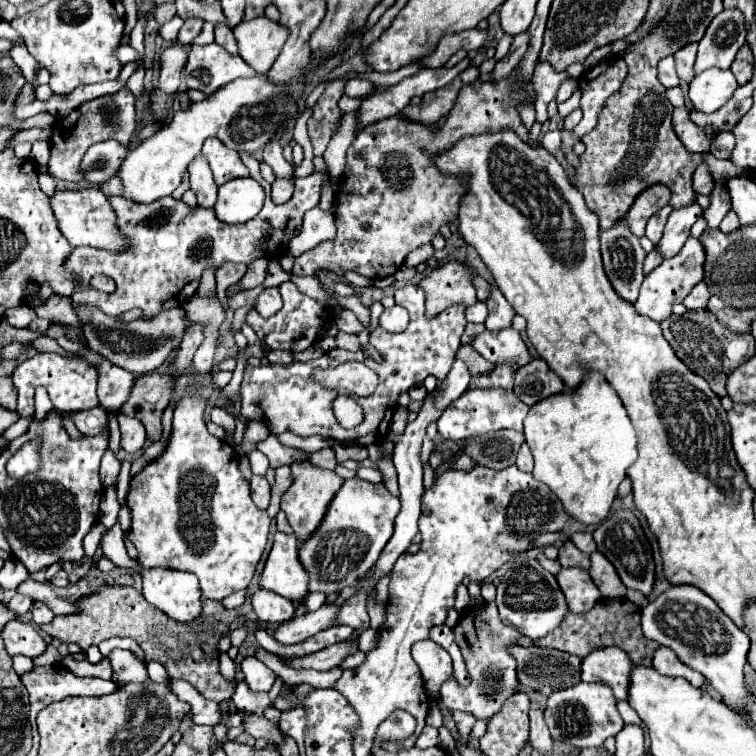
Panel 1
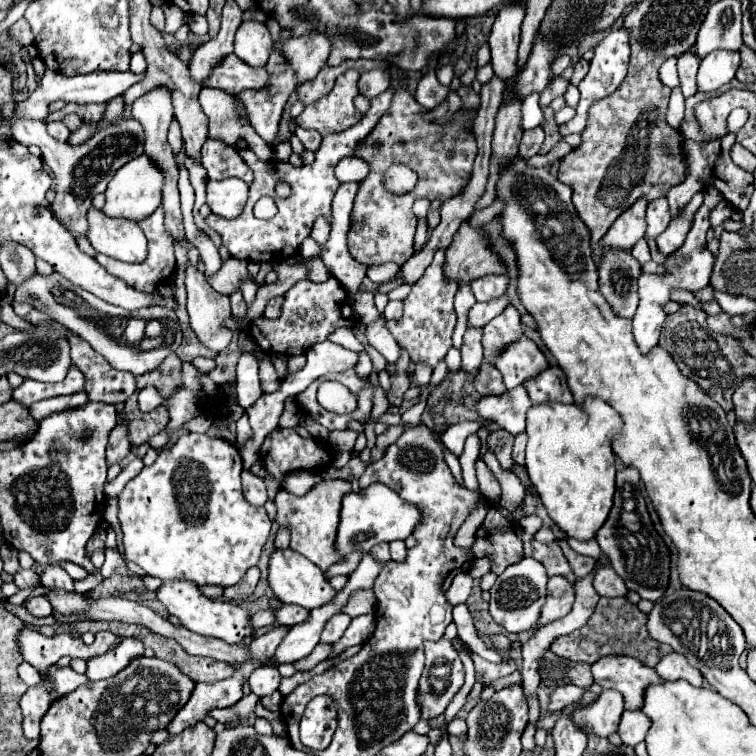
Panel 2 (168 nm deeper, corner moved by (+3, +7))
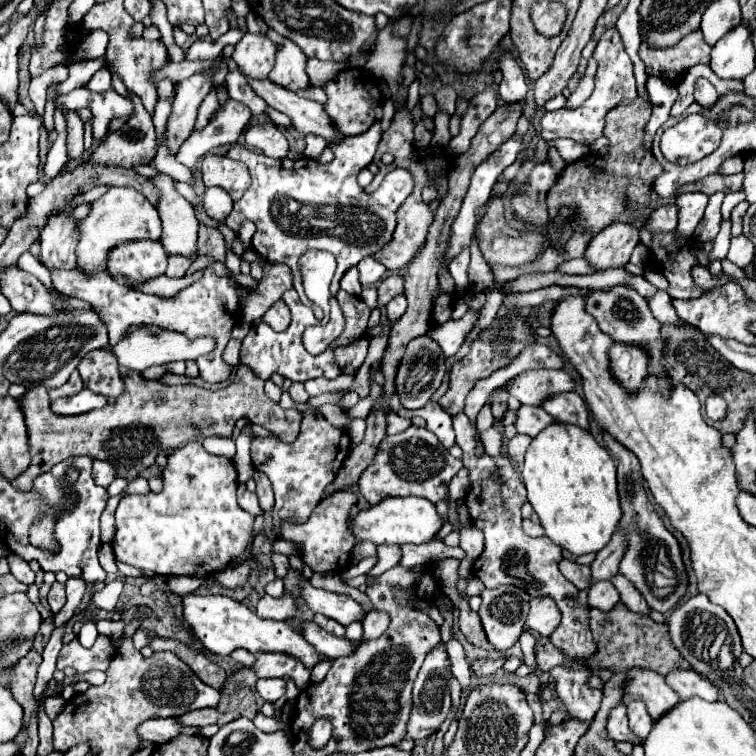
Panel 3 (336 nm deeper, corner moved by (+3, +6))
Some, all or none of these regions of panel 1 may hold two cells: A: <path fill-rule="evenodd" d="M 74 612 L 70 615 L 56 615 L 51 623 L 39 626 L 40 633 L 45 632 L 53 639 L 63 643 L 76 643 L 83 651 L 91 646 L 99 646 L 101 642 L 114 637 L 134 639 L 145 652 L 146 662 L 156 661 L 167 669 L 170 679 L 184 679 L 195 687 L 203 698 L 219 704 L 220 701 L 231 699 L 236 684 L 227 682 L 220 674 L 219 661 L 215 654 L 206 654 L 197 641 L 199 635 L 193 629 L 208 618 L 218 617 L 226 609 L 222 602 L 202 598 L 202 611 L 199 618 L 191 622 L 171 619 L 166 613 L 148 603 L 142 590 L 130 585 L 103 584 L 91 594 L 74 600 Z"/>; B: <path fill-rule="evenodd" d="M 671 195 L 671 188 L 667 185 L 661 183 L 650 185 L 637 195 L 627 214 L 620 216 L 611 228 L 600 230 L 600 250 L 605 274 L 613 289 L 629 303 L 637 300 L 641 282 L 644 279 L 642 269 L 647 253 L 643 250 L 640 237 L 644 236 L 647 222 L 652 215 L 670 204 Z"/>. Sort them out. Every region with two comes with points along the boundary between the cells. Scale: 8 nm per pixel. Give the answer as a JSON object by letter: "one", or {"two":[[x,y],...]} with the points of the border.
{"A":"one","B":{"two":[[626,214],[628,227],[639,237]]}}

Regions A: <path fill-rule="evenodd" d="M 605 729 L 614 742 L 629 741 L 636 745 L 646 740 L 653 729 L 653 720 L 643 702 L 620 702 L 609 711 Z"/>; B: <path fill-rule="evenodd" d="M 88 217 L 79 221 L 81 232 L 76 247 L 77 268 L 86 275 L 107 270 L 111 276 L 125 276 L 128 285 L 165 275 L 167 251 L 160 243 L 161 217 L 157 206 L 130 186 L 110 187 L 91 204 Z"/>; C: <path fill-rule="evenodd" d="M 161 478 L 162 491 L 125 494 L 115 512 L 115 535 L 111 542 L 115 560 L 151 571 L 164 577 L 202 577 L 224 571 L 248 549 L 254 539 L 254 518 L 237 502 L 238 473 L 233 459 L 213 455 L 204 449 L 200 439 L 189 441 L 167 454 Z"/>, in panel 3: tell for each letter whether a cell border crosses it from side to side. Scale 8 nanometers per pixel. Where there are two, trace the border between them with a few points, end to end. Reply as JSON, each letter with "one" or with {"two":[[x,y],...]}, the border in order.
{"A":{"two":[[627,704],[626,717],[628,727],[641,741]]},"B":{"two":[[158,240],[146,238],[129,239],[116,244],[106,254],[107,269]]},"C":"one"}

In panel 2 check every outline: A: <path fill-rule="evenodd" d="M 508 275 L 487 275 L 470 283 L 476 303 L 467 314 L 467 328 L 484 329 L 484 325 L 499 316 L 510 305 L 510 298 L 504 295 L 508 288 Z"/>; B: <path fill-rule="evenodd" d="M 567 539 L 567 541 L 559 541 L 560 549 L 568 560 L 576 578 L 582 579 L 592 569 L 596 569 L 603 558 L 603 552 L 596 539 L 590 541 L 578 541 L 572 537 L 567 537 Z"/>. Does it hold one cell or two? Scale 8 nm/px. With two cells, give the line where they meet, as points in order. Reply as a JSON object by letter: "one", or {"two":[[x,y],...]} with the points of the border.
{"A":{"two":[[503,295],[487,301],[476,301]]},"B":{"two":[[567,540],[567,543],[577,553],[593,557],[598,562]]}}

